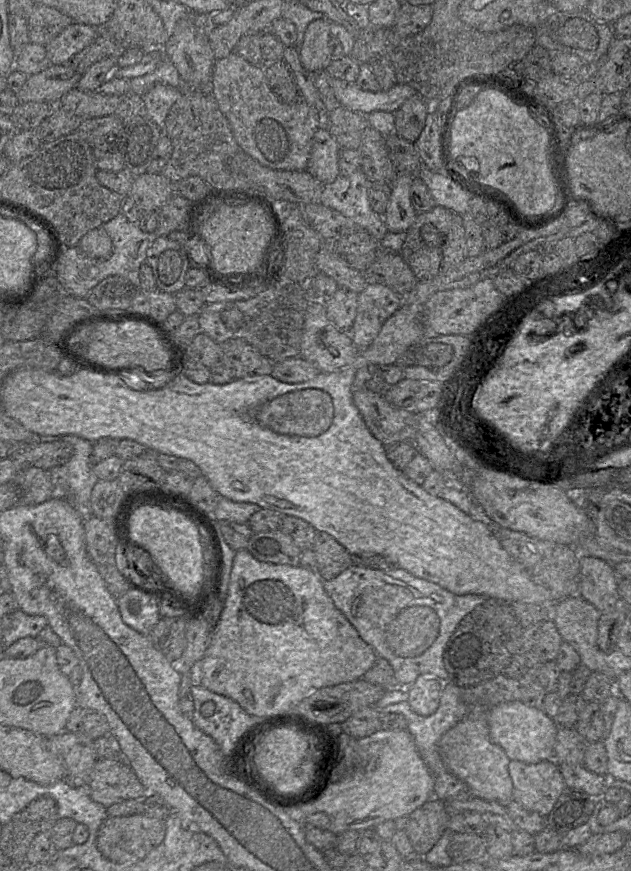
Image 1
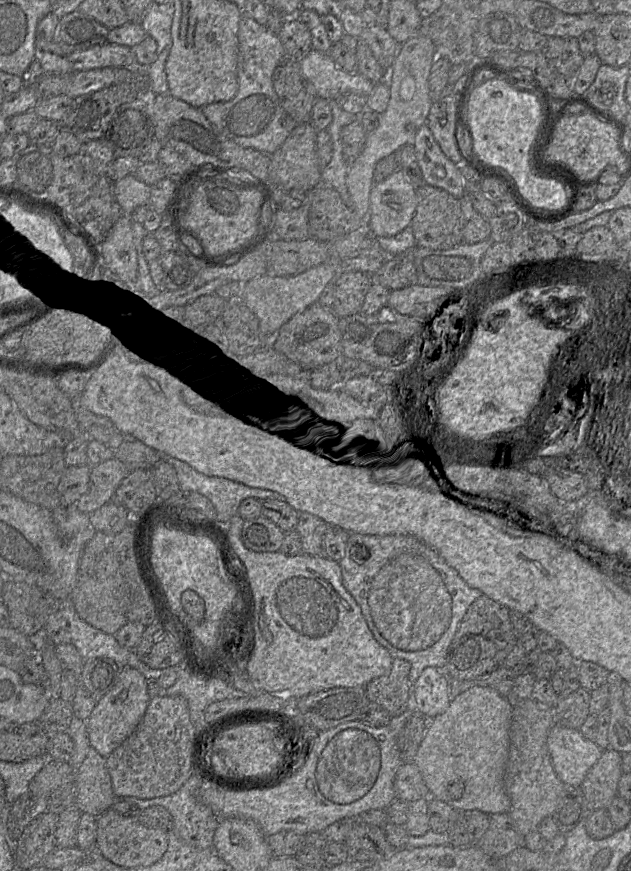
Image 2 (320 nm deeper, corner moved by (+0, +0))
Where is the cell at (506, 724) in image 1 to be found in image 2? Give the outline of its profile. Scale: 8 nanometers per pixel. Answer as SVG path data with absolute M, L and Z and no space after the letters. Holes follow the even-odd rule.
M554 724L547 736L547 747L553 768L565 785L580 787L603 750L586 739L579 729Z

